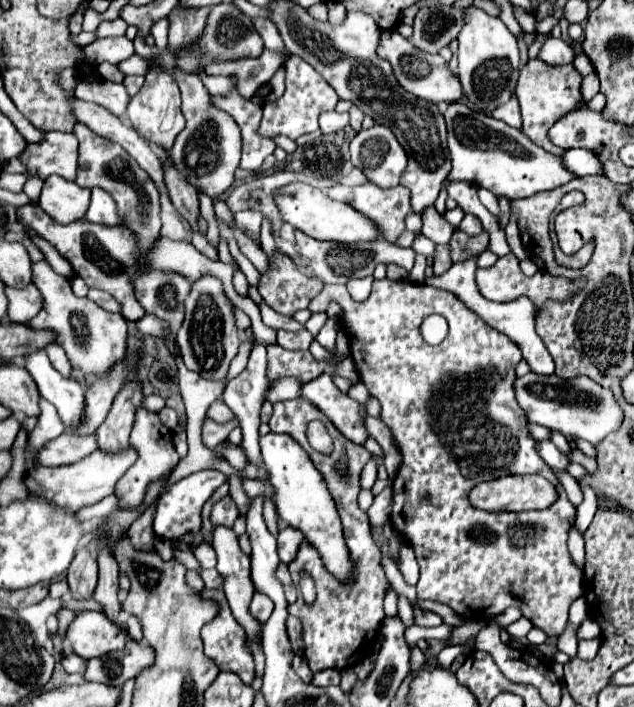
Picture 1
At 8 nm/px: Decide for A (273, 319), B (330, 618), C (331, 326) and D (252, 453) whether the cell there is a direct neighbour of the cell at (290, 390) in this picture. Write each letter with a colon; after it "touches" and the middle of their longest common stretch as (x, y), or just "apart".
A: apart
B: touches (286, 399)
C: apart
D: touches (269, 391)

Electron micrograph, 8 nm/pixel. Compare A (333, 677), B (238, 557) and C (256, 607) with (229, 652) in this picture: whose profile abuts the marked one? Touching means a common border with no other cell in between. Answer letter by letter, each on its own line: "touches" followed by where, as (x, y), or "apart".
A: apart
B: touches (232, 614)
C: apart

